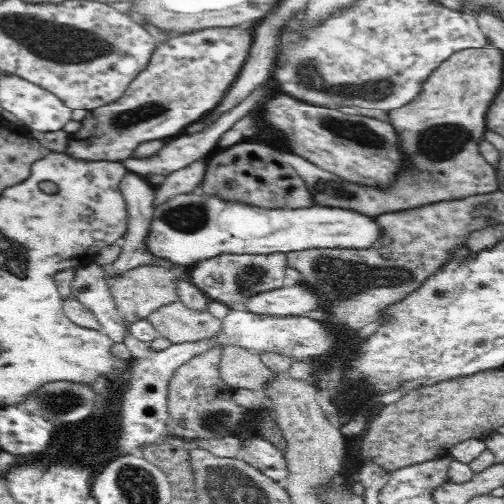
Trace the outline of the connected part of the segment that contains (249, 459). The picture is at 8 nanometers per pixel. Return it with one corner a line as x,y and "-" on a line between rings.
252,437
242,442
239,458
257,468
264,476
283,484
289,478
289,468
284,452
269,440

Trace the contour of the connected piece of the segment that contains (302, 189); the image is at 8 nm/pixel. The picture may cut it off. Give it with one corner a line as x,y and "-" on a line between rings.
244,141
210,158
200,187
208,197
228,203
248,204
257,208
309,208
310,196
302,179
278,150
260,146
259,142

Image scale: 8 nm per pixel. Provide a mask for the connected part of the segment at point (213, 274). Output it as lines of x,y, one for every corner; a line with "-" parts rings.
275,252
270,255
220,255
198,263
187,272
188,278
211,300
236,308
250,296
284,287
287,268
287,254

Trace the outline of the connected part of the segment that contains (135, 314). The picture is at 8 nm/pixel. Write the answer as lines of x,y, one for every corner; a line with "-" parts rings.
150,264
142,265
129,274
122,274
122,276
107,275
106,281
116,310
119,310
122,318
131,324
137,320
146,319
158,307
177,300
176,276
177,274
166,272
161,266

